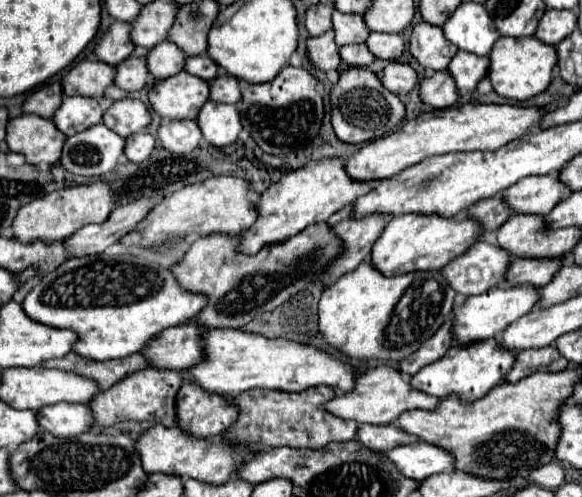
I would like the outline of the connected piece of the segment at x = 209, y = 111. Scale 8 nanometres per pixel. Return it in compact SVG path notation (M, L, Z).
M211 100L201 108L197 124L203 132L203 138L217 148L233 144L241 132L237 108L231 104L215 104Z

